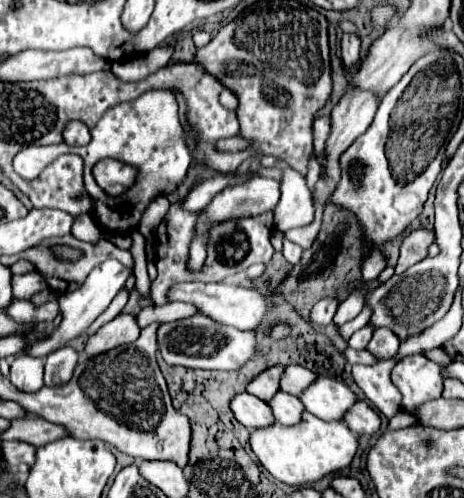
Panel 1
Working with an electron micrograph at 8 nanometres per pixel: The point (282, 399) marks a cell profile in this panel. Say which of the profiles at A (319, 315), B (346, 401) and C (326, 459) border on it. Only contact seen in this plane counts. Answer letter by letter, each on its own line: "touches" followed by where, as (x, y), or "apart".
A: apart
B: touches (302, 403)
C: touches (292, 425)

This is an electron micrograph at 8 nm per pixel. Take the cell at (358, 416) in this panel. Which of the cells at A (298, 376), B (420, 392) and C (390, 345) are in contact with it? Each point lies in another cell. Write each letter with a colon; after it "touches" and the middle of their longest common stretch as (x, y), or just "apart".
A: apart
B: apart
C: apart

